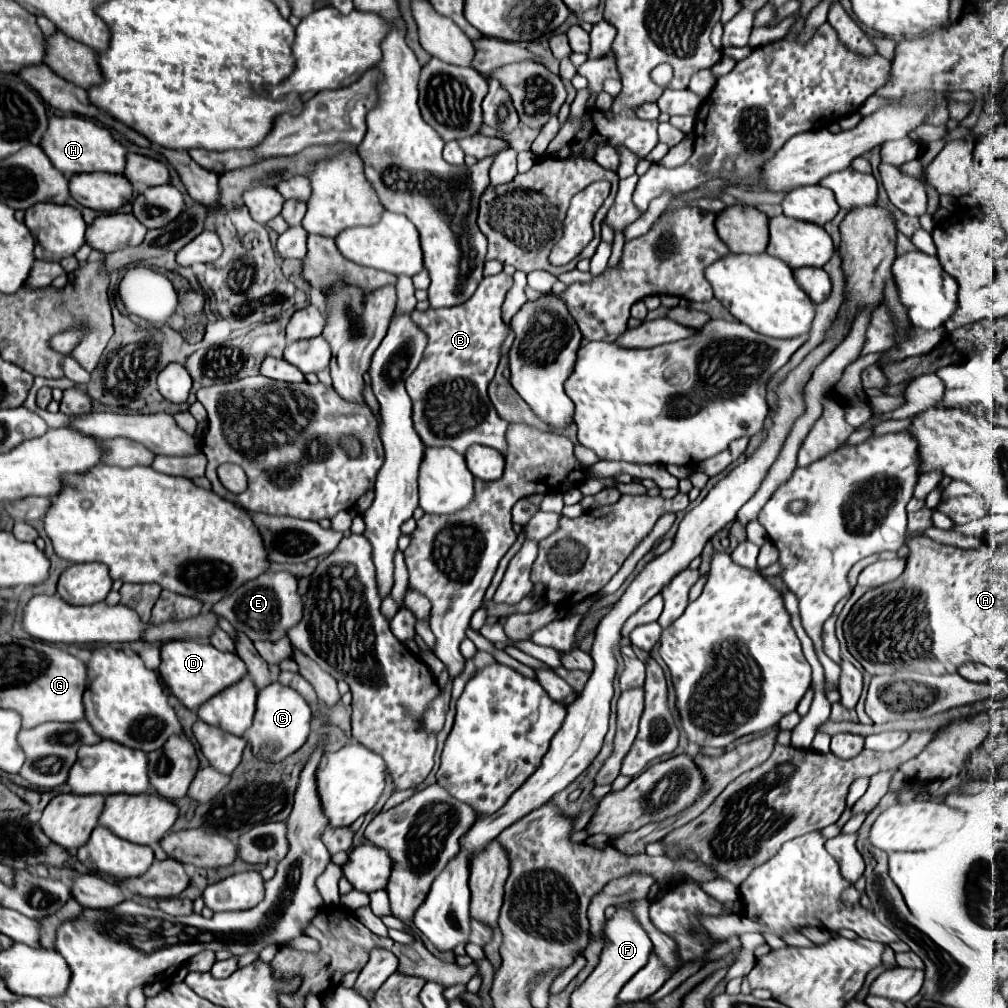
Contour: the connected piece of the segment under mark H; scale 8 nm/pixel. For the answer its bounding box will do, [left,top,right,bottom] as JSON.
[42,116,128,178]

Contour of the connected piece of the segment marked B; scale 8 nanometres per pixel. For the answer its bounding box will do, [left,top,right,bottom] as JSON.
[406,272,512,454]

